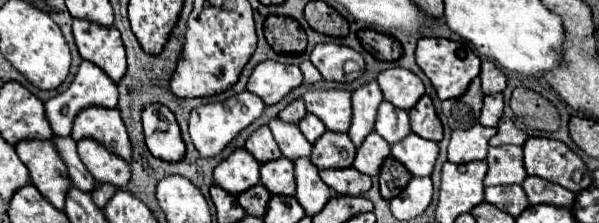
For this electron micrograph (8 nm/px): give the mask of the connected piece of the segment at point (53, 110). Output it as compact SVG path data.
M83 61L79 67L79 73L75 75L75 81L69 85L69 89L53 99L49 99L45 103L45 117L53 129L55 135L61 137L69 137L71 135L71 127L73 127L73 119L79 115L79 111L87 109L87 107L105 107L105 109L115 109L119 101L119 93L117 93L117 85L105 75L103 69L99 69L97 65Z

